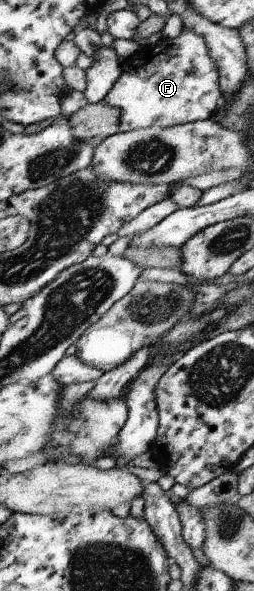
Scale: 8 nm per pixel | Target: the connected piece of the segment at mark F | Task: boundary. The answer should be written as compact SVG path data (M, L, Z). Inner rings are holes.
M182 27L175 38L161 37L154 45L139 48L136 53L126 58L122 63L120 75L103 97L106 105L119 111L117 132L129 132L150 126L169 128L212 118L218 109L220 91L217 67L207 51L207 45L201 35Z

